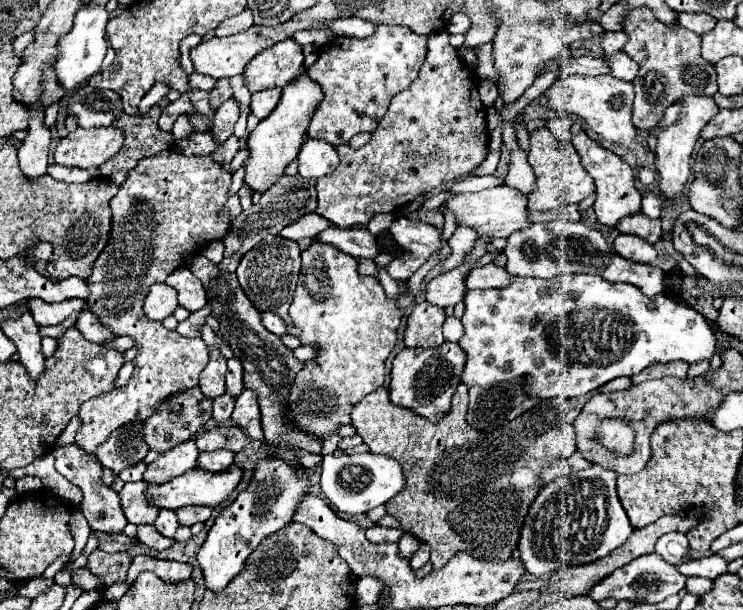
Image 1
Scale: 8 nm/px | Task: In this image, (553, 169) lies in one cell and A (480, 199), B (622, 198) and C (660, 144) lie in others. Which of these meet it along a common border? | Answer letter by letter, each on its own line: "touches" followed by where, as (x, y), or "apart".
A: touches (527, 203)
B: touches (583, 166)
C: apart

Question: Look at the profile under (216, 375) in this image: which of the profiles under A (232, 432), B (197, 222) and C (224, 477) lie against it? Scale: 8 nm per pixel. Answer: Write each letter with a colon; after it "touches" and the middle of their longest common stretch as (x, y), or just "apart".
A: apart
B: touches (205, 365)
C: apart

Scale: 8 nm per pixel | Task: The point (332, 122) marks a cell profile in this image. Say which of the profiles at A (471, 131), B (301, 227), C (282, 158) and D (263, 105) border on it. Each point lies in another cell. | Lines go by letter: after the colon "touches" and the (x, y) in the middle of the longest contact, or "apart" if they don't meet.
A: touches (408, 86)
B: apart
C: touches (318, 104)
D: apart

